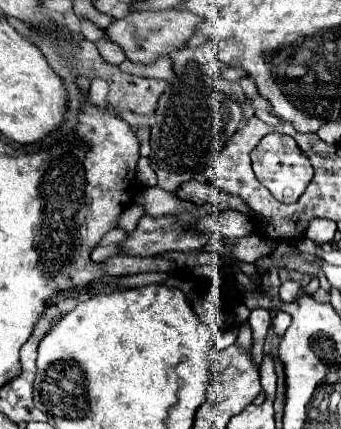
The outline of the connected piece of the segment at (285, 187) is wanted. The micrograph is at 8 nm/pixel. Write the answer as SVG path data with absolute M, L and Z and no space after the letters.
M282 133L266 135L250 157L258 181L282 203L296 203L314 175L312 163L308 161L308 157L304 157L302 149L296 145L296 141L290 135L282 135Z

